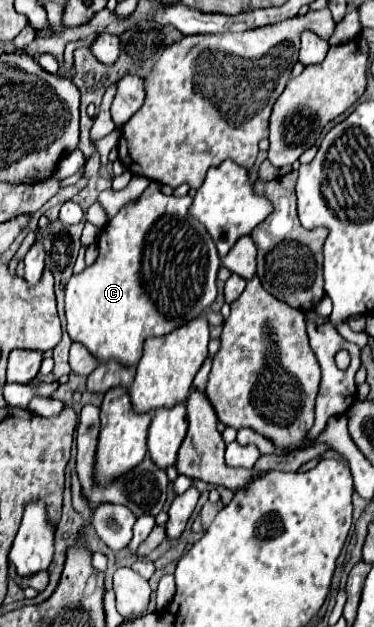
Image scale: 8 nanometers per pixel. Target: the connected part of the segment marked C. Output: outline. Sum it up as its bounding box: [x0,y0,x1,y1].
[65,181,221,367]

